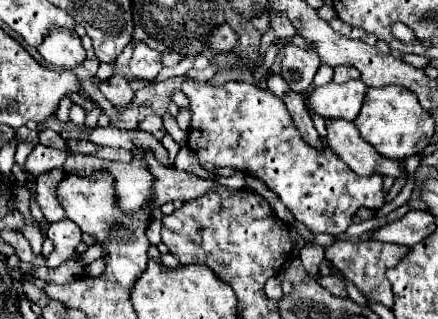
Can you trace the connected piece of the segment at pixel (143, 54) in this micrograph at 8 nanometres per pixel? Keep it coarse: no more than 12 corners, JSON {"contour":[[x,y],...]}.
{"contour":[[134,44],[134,78],[154,80],[164,66],[162,54]]}

